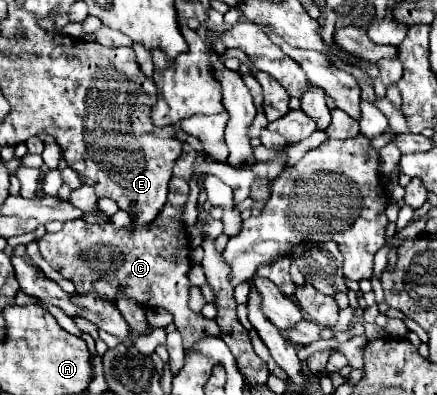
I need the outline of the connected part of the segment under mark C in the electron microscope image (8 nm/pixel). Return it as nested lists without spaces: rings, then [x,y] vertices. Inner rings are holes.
[[[184,147],[184,153],[174,165],[174,175],[170,179],[168,201],[160,215],[148,227],[132,223],[130,227],[114,229],[112,223],[88,225],[82,219],[66,221],[60,233],[46,233],[38,239],[40,255],[46,259],[64,279],[76,285],[76,293],[84,295],[96,289],[102,297],[110,299],[110,287],[122,287],[128,297],[136,299],[144,307],[164,307],[174,315],[174,325],[182,333],[184,347],[190,351],[200,339],[208,335],[220,337],[220,327],[215,319],[206,319],[188,307],[190,281],[188,271],[192,267],[188,257],[188,241],[182,227],[182,207],[188,201],[192,169],[198,161],[198,151]]]

